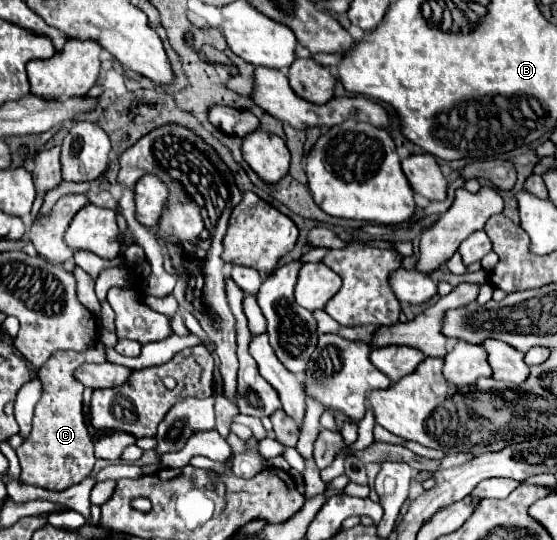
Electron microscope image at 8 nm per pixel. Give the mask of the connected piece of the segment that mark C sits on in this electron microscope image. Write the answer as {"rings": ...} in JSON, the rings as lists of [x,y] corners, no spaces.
{"rings":[[[98,341],[98,347],[92,345],[80,353],[56,351],[42,365],[42,369],[38,371],[38,377],[44,385],[44,393],[34,411],[32,437],[28,437],[28,441],[24,441],[16,449],[20,467],[22,467],[20,481],[36,487],[62,491],[70,485],[80,483],[92,473],[96,457],[92,449],[92,437],[86,429],[84,413],[82,413],[84,385],[74,377],[74,371],[82,363],[104,363],[104,361],[106,361],[106,345]]]}

